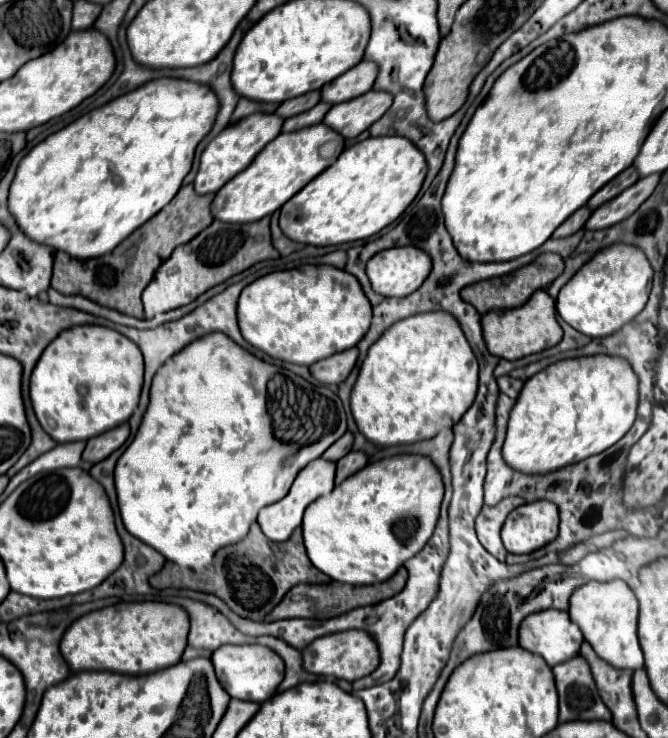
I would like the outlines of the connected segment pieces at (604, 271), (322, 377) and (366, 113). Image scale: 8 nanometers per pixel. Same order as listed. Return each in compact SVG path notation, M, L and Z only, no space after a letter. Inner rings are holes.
M612 244L600 250L590 262L586 262L574 278L562 286L556 308L566 324L574 330L590 336L604 338L632 322L648 302L652 286L652 266L642 250L626 244Z
M356 348L338 352L336 356L330 356L330 358L324 358L320 362L312 364L310 366L310 374L318 382L322 382L326 386L330 386L330 384L342 384L348 378L350 370L354 368L356 358L358 358L358 350Z
M366 92L354 100L340 102L328 110L322 124L336 130L344 138L356 138L368 130L390 108L392 96L388 92Z

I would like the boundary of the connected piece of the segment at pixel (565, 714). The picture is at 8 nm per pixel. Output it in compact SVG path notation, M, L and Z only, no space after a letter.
M576 656L570 662L562 662L560 666L552 668L552 672L560 696L560 722L612 720L610 710L596 692L588 662L582 656Z

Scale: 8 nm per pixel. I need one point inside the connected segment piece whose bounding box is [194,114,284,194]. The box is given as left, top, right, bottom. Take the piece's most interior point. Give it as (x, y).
(234, 148)

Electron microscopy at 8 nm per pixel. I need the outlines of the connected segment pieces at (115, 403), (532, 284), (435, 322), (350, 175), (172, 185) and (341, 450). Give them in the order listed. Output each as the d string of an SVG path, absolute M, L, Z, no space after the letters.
M72 326L54 338L30 376L30 400L40 426L58 442L88 440L132 416L142 390L140 348L106 326Z
M542 254L538 256L532 264L508 274L508 276L502 276L502 278L492 278L492 280L482 280L478 284L470 284L462 290L462 298L472 304L480 314L486 314L490 310L498 310L498 308L516 308L520 304L524 304L536 290L542 290L546 288L554 278L560 276L560 272L564 270L564 262L558 254Z
M446 312L408 316L390 326L368 350L358 380L350 394L350 410L358 430L376 446L414 444L434 438L442 428L452 428L472 406L478 390L478 362L456 318Z
M402 136L366 138L346 148L332 166L280 208L280 228L290 240L312 246L370 238L410 206L422 188L426 170L424 154L410 140Z
M158 78L158 80L150 80L146 84L142 84L140 88L88 112L86 116L74 120L72 124L68 124L66 128L50 134L44 142L36 144L18 164L16 176L12 180L10 186L10 196L8 196L8 210L12 210L12 216L16 218L16 224L20 226L20 230L32 238L34 242L40 242L44 246L52 246L54 250L66 252L72 258L78 260L88 260L88 258L98 258L104 256L108 252L112 252L120 242L124 242L136 228L140 228L144 222L148 222L152 216L156 216L178 192L184 176L190 172L192 168L192 160L194 160L194 150L198 146L198 142L210 132L214 118L218 112L218 98L216 94L212 94L212 90L208 90L208 86L200 86L196 82L188 82L188 80L174 80L174 78Z
M350 432L344 434L344 438L340 438L340 442L334 442L334 444L322 454L322 458L324 458L324 460L330 460L330 462L340 460L344 454L350 452L350 448L352 448L352 440L354 440L354 436L352 436Z

